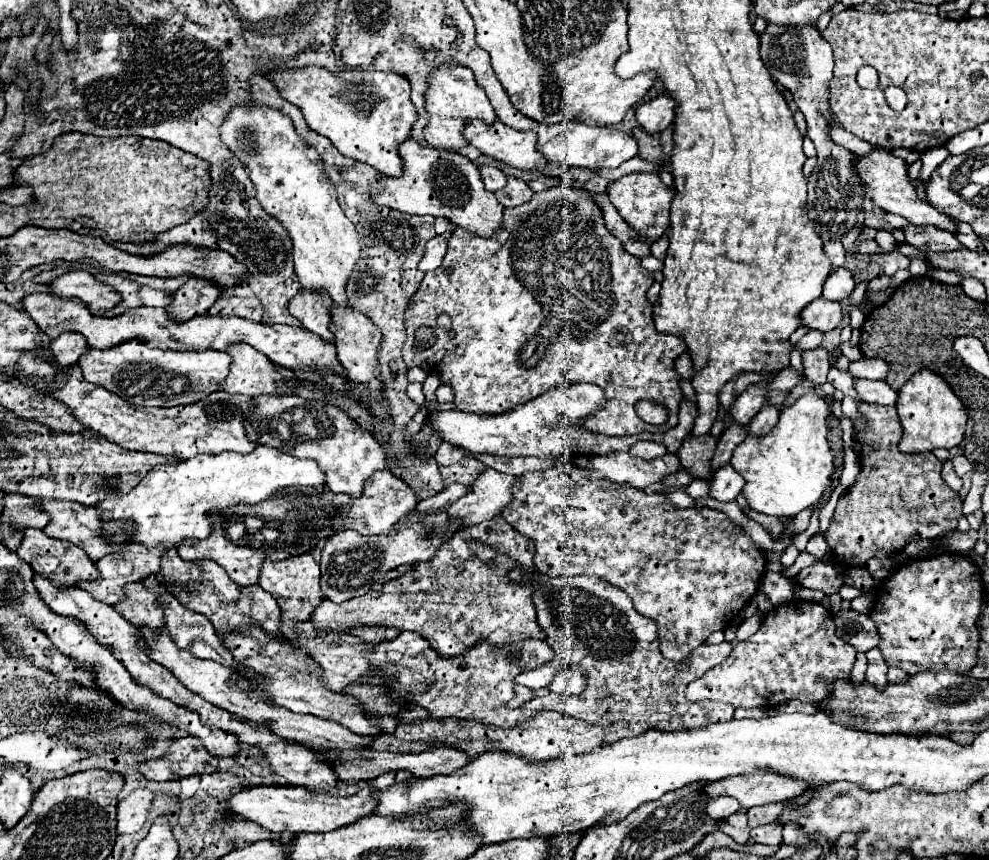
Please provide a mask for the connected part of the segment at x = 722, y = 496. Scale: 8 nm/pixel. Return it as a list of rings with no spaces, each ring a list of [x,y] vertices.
[[[727,465],[713,475],[713,481],[709,483],[709,497],[727,503],[735,501],[741,489],[743,489],[743,477],[731,465]]]

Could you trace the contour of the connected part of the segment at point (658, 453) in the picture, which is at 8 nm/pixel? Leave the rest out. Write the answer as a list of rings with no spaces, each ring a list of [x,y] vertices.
[[[639,441],[629,451],[629,455],[635,455],[639,459],[657,459],[657,457],[663,457],[665,453],[667,453],[667,449],[655,441]]]

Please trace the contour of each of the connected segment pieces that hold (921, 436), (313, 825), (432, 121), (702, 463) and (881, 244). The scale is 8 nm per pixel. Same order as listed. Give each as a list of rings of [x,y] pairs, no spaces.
[[[921,369],[897,391],[897,395],[899,399],[895,407],[903,427],[903,437],[899,441],[901,453],[923,453],[937,447],[953,449],[961,445],[961,441],[965,439],[967,411],[943,377],[935,375],[929,369]]]
[[[367,783],[363,789],[359,789],[359,793],[347,797],[315,793],[305,787],[251,787],[231,795],[227,805],[237,817],[245,817],[247,821],[253,821],[269,831],[277,833],[289,831],[297,835],[297,833],[327,833],[351,825],[363,817],[369,817],[377,807],[375,801],[377,801],[375,787]]]
[[[443,65],[431,71],[427,77],[427,91],[425,91],[425,109],[429,113],[429,123],[423,129],[425,141],[435,149],[449,149],[461,151],[467,147],[463,139],[465,119],[483,119],[485,123],[495,121],[495,111],[485,95],[485,91],[477,85],[473,71],[465,65]]]
[[[689,435],[679,449],[679,461],[695,477],[709,479],[713,453],[715,453],[715,437],[713,435],[703,435],[703,437]]]
[[[879,229],[877,235],[875,235],[875,241],[877,241],[877,247],[879,247],[879,253],[891,253],[897,249],[897,241],[893,239],[891,231],[885,231],[885,229]]]

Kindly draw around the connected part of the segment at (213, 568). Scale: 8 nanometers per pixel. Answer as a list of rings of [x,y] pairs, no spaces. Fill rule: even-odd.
[[[171,549],[171,551],[167,551],[167,555],[163,555],[161,567],[163,567],[161,579],[179,579],[179,583],[187,583],[187,587],[195,587],[195,595],[177,595],[177,599],[191,611],[205,615],[213,623],[213,627],[219,635],[223,635],[229,629],[241,631],[249,625],[259,625],[259,627],[267,629],[269,633],[279,635],[279,605],[261,587],[251,587],[247,591],[239,591],[239,585],[229,579],[229,575],[227,575],[227,571],[223,571],[223,567],[219,567],[215,563],[201,563],[201,565],[187,563],[187,561],[179,559],[177,549]]]

